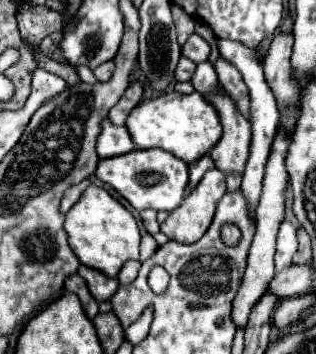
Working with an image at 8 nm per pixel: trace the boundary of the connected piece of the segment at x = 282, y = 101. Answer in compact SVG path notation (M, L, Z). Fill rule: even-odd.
M278 32L272 38L270 50L264 58L264 76L270 86L270 90L276 96L278 110L280 110L280 120L282 124L292 130L296 124L296 110L288 108L298 100L298 84L292 80L292 70L290 70L290 56L292 56L292 32L282 34Z

